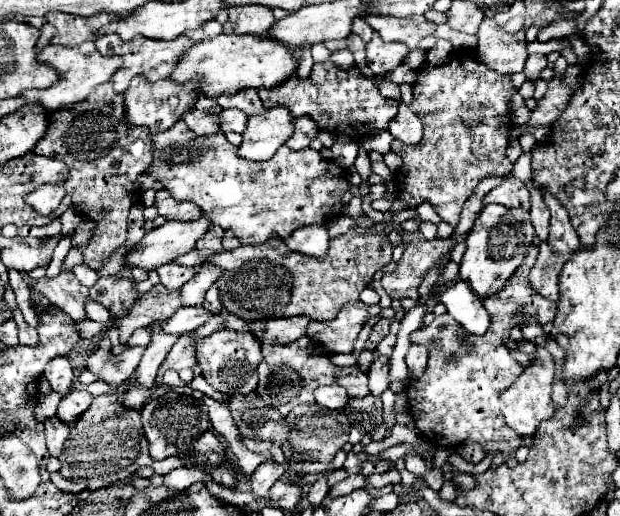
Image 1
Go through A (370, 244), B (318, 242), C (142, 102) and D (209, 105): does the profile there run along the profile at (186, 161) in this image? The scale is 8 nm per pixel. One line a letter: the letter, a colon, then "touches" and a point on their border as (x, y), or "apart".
A: touches (265, 241)
B: touches (305, 225)
C: touches (168, 128)
D: touches (196, 132)

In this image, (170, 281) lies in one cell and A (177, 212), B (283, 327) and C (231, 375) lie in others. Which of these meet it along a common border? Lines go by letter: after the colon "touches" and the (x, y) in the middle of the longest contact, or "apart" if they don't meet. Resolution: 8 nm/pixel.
A: apart
B: apart
C: apart

